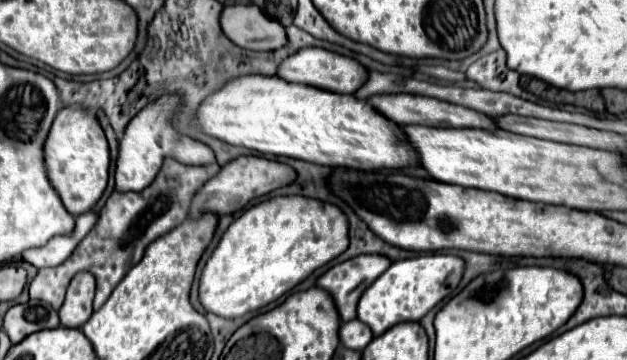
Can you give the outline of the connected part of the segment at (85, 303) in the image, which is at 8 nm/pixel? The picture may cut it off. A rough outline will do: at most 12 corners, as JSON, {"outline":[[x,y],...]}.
{"outline":[[77,273],[59,309],[63,327],[81,327],[93,313],[95,279]]}

